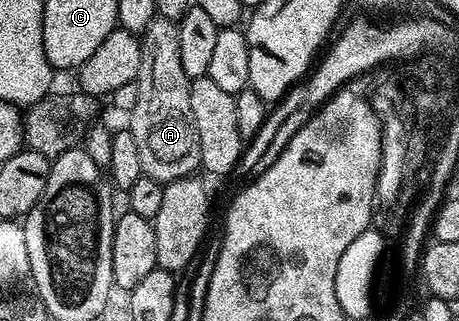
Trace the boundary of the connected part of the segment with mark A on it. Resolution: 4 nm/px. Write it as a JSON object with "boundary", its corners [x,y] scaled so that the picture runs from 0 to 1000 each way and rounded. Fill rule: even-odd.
{"boundary":[[[342,50],[305,109],[309,196],[294,249],[301,305],[292,340],[279,352],[279,399],[298,449],[314,548],[355,576],[420,548],[434,530],[438,495],[414,330],[416,243],[397,215],[386,84],[386,69]]]}

